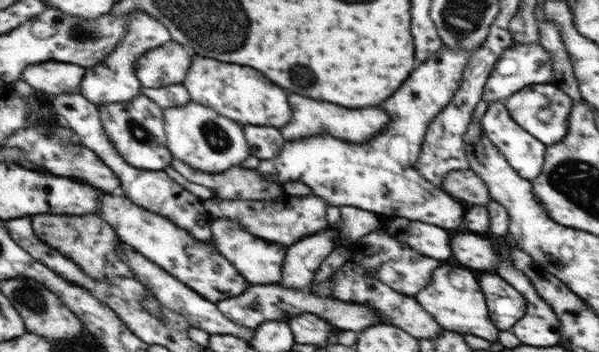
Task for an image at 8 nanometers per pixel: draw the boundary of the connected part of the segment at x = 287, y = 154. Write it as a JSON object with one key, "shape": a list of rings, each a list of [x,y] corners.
{"shape":[[[442,45],[425,64],[415,68],[401,88],[383,102],[389,124],[375,138],[371,138],[371,144],[347,144],[331,136],[311,136],[305,142],[286,141],[279,156],[260,160],[257,172],[269,182],[285,184],[299,180],[329,206],[355,206],[379,212],[379,216],[394,214],[411,221],[435,224],[445,230],[459,230],[465,222],[467,209],[464,203],[425,180],[417,172],[417,161],[426,130],[457,92],[463,70],[469,64],[469,56],[469,49]]]}

